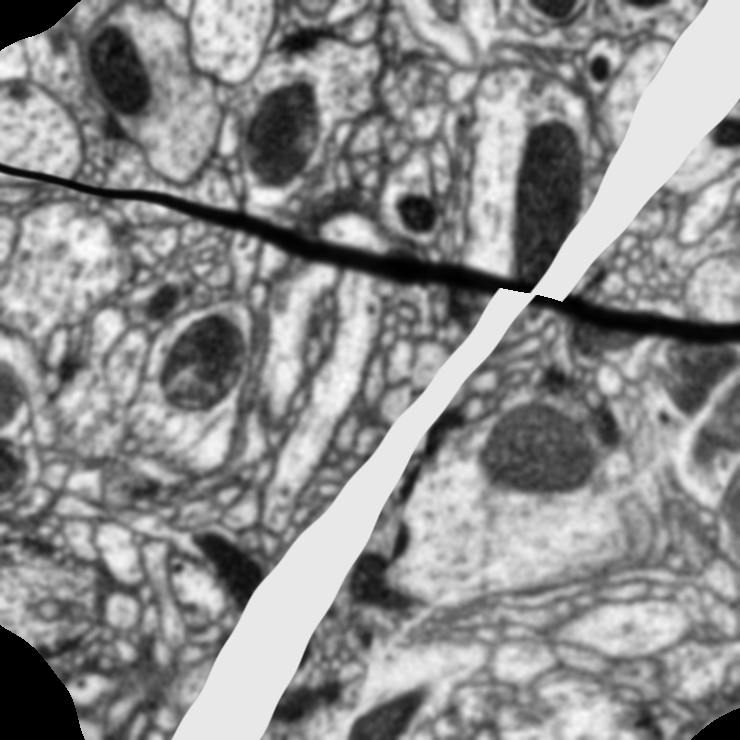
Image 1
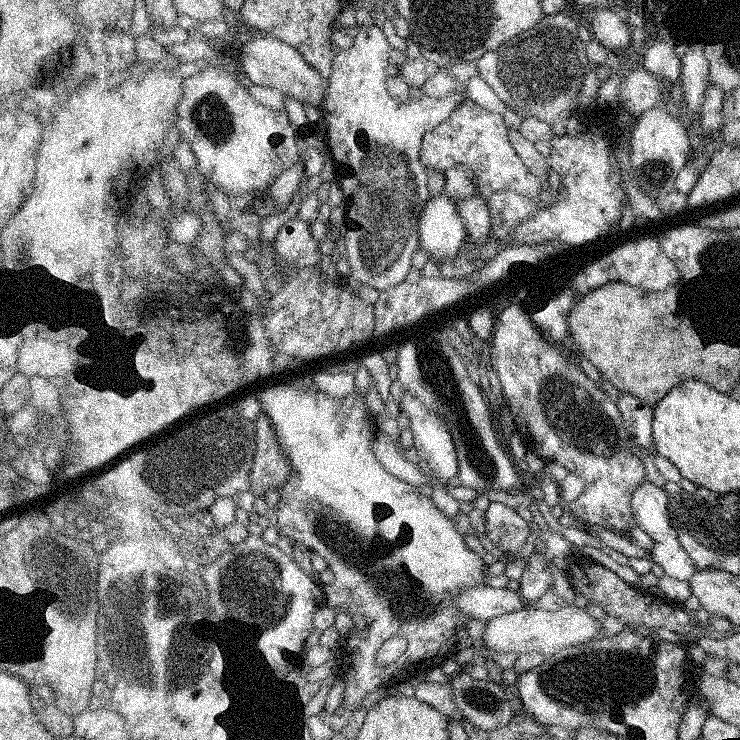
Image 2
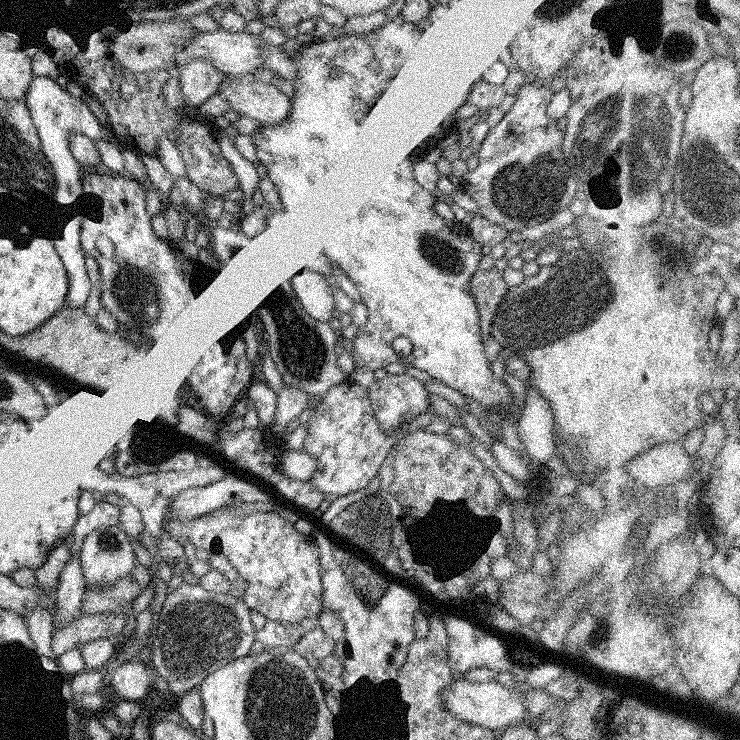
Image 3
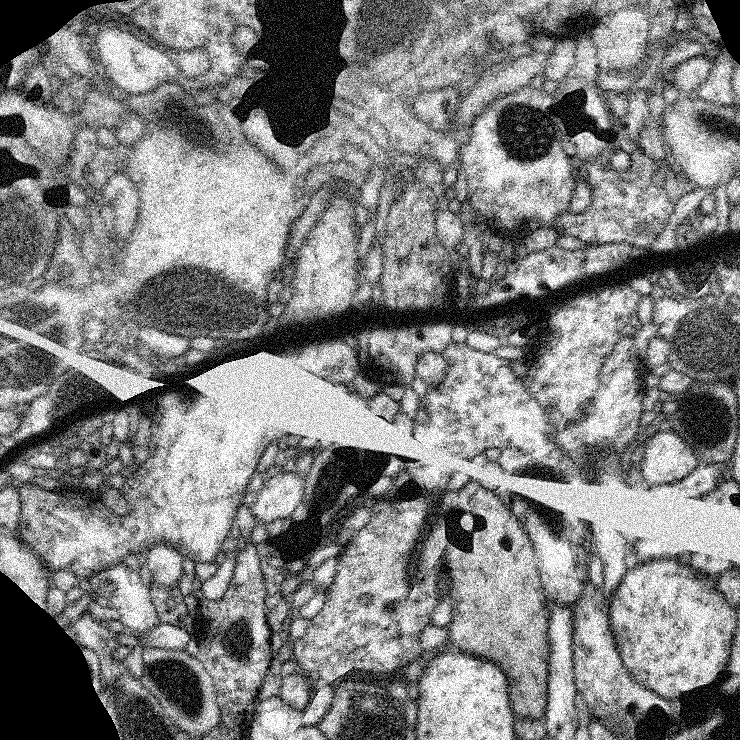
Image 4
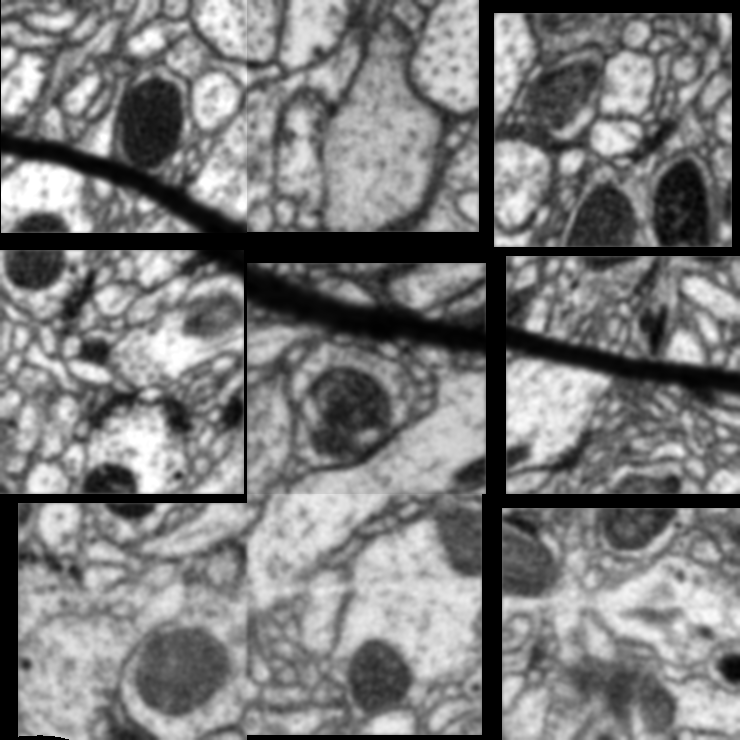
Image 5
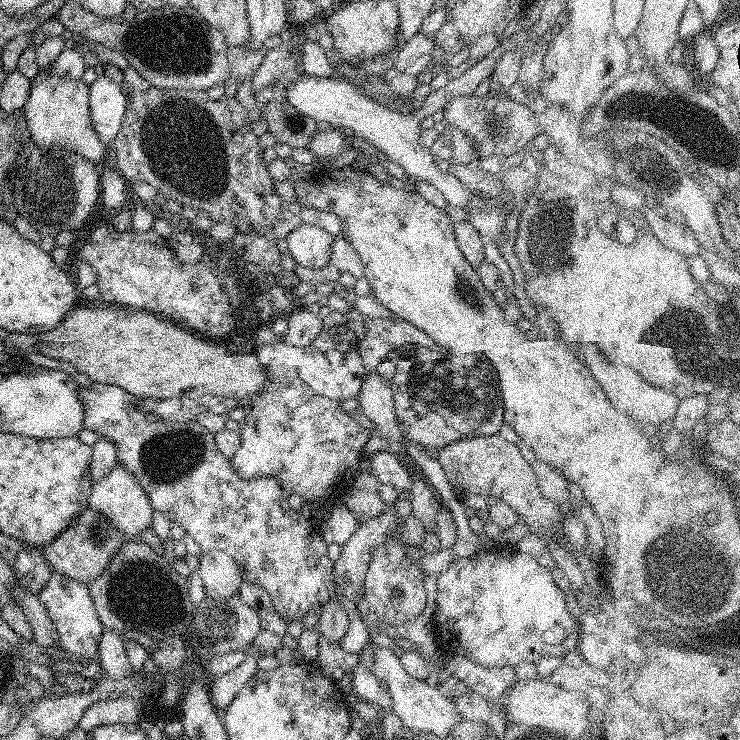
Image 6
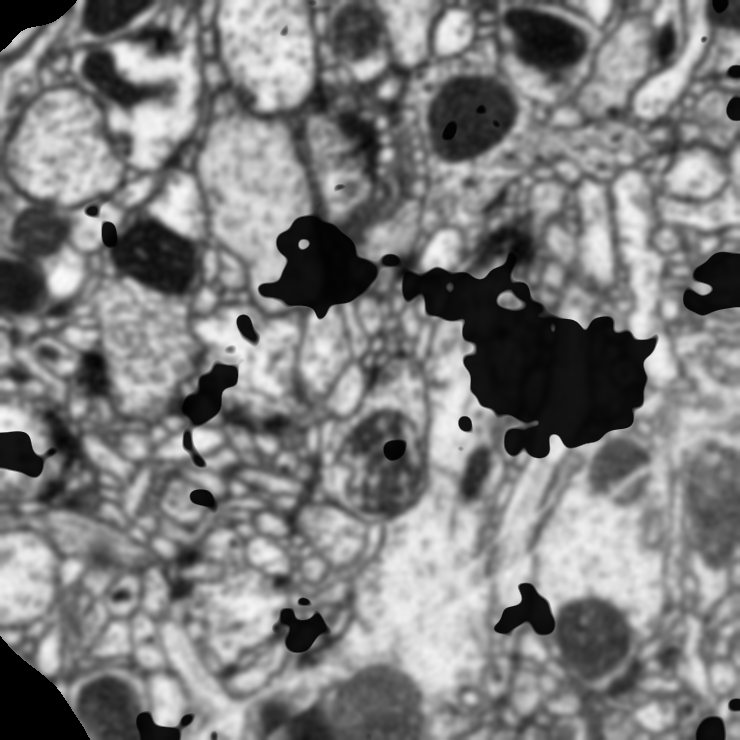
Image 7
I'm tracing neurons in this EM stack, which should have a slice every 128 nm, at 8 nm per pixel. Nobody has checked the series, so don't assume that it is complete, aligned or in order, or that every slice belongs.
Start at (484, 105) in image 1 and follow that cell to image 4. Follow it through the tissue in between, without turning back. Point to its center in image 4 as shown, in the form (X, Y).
(211, 414)

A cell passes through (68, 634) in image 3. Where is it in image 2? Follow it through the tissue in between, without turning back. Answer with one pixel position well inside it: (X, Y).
(638, 90)

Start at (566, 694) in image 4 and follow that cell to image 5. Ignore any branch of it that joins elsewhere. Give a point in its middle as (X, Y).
(246, 168)

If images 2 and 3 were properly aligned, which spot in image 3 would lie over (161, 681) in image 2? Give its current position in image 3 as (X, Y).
(625, 101)

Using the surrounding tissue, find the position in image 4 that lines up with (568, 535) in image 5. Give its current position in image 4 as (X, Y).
(134, 352)

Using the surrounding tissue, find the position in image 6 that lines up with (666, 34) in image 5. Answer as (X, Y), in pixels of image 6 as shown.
(14, 59)

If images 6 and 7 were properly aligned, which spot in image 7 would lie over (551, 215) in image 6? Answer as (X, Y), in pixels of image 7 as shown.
(622, 446)

